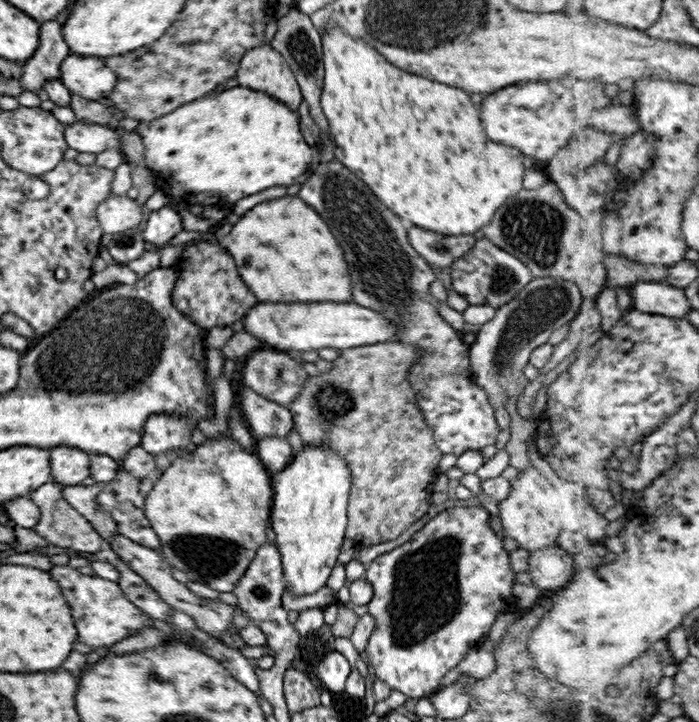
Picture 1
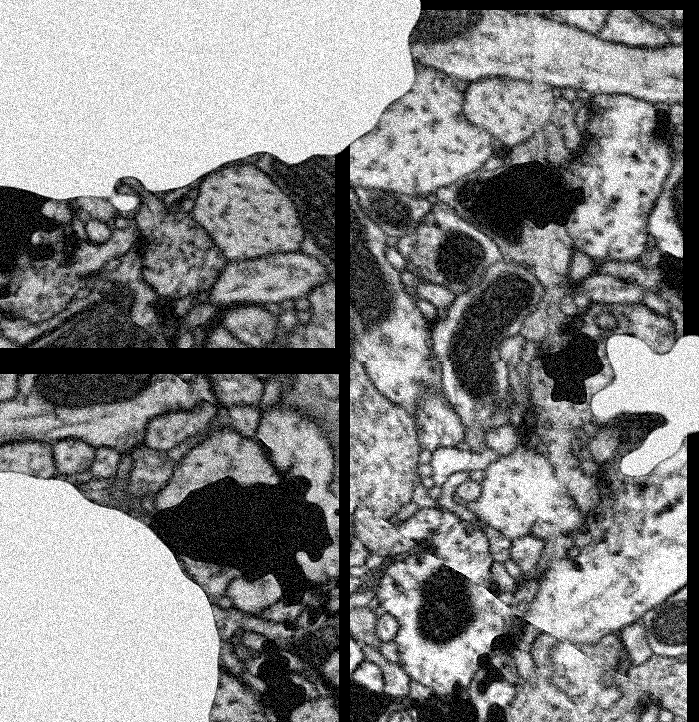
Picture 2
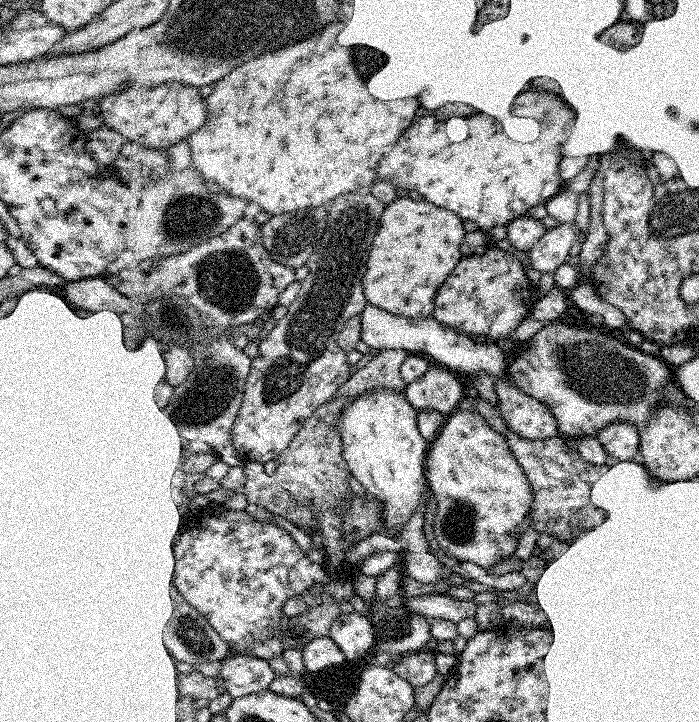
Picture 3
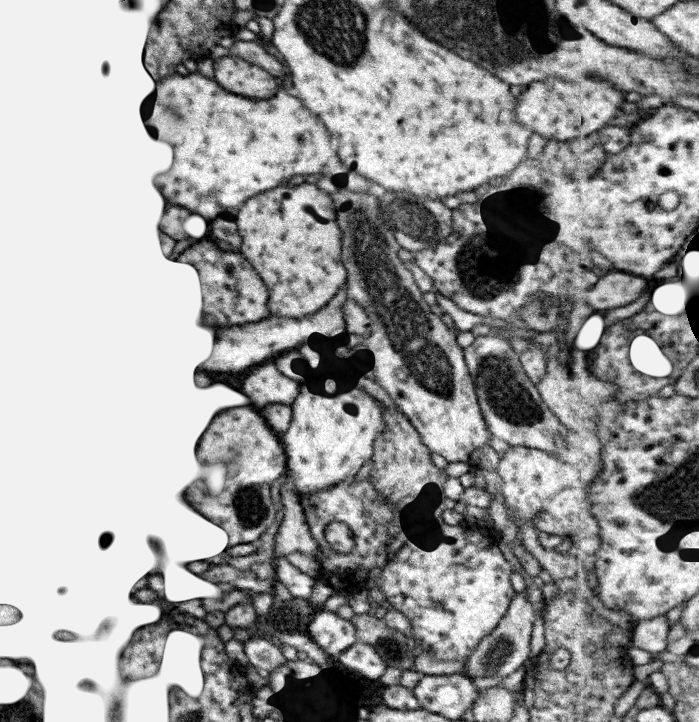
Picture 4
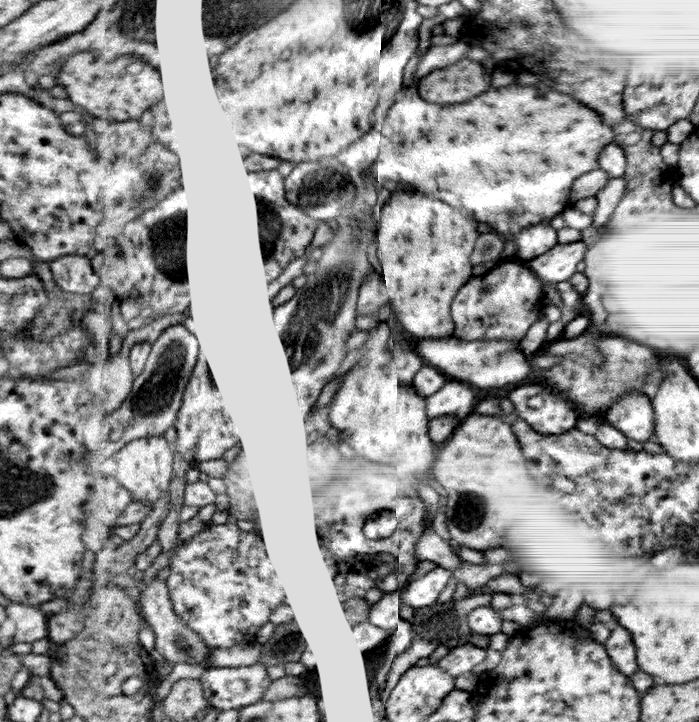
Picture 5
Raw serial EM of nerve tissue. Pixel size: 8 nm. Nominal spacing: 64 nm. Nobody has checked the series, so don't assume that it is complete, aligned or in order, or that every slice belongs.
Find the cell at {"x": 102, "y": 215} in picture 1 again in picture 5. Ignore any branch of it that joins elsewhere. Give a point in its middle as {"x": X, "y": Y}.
{"x": 558, "y": 265}

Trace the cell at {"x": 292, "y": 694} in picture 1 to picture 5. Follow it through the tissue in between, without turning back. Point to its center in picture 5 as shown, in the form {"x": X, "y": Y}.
{"x": 457, "y": 662}

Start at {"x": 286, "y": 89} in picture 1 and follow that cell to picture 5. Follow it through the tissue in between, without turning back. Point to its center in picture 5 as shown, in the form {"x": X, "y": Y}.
{"x": 444, "y": 87}

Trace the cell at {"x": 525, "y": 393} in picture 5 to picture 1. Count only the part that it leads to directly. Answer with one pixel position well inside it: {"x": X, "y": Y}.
{"x": 161, "y": 433}

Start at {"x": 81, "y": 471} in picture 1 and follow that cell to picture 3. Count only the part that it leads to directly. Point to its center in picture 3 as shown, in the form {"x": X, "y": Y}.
{"x": 619, "y": 440}

